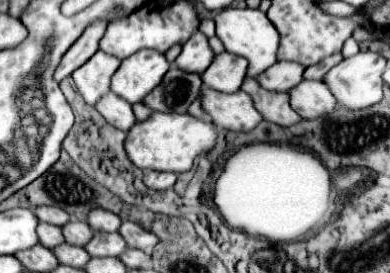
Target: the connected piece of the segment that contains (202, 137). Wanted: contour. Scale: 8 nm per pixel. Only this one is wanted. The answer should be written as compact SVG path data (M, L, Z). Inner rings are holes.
M151 112L145 122L137 122L125 138L127 158L141 170L161 170L161 172L187 172L193 166L193 160L211 150L217 140L217 128L211 122L197 120L189 114L163 114Z

